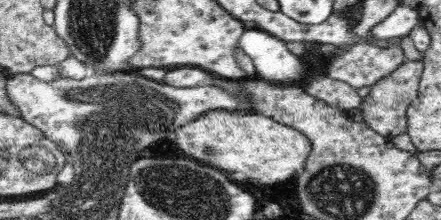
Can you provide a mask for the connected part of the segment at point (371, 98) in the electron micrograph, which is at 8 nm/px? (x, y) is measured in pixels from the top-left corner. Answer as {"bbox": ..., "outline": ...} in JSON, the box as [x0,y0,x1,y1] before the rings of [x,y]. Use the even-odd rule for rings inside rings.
{"bbox":[362,60,424,137],"outline":[[[403,60],[402,64],[388,76],[371,86],[371,92],[363,98],[362,113],[366,124],[385,137],[400,136],[408,132],[408,106],[418,97],[418,88],[424,70],[423,60]]]}

